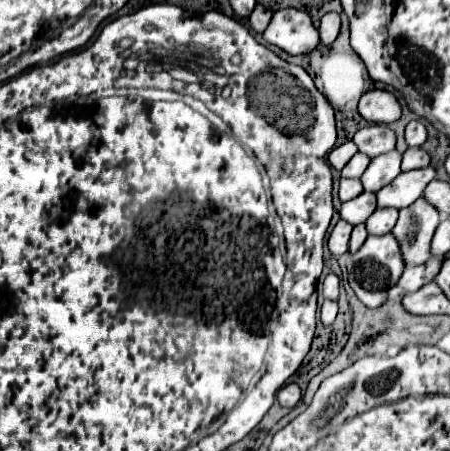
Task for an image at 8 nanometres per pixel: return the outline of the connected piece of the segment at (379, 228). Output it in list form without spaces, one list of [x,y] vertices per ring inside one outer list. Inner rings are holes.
[[[375,209],[375,213],[367,219],[367,233],[369,235],[385,235],[391,233],[397,221],[397,209]]]

